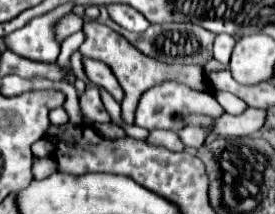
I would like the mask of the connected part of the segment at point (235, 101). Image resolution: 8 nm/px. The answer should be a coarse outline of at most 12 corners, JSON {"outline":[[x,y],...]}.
{"outline":[[215,94],[227,114],[241,114],[247,104],[233,94]]}

